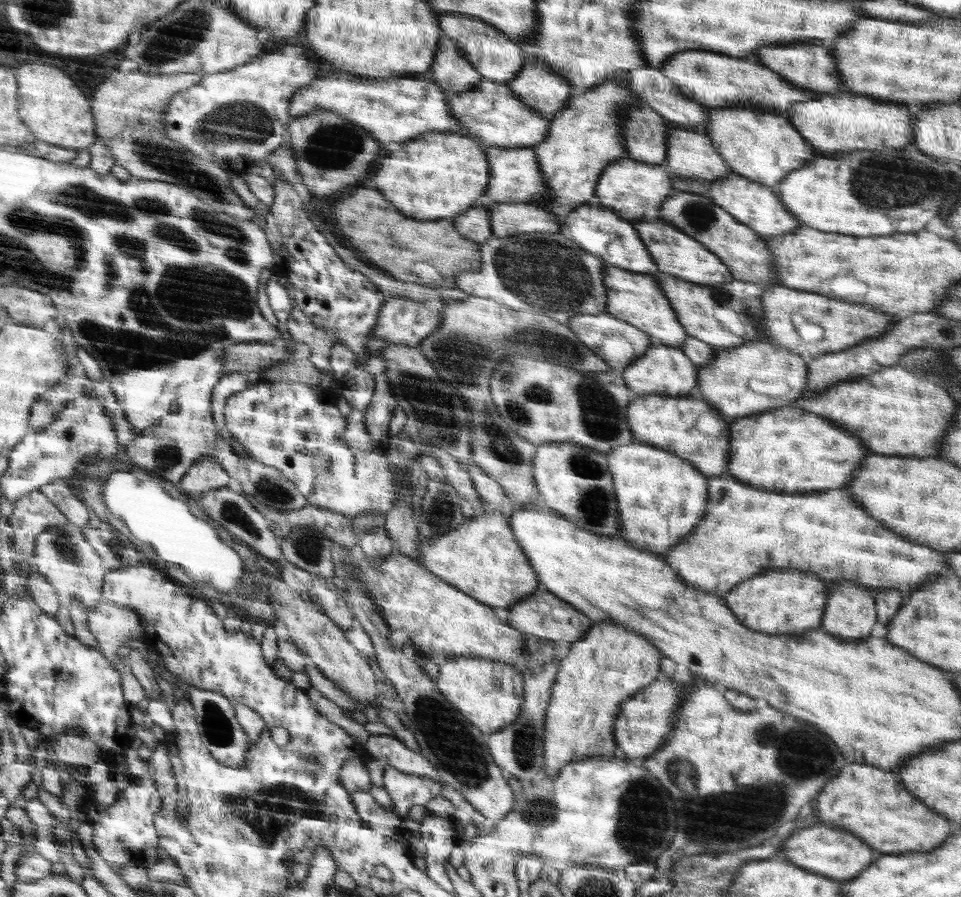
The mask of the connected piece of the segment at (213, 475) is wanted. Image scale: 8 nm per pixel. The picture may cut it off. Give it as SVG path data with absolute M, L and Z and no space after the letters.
M200 457L176 485L184 493L203 493L207 490L228 487L230 480L229 474L218 461L212 457Z

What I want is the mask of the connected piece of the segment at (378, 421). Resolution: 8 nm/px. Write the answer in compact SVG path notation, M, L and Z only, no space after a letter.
M386 375L375 376L376 388L374 390L374 400L366 408L366 430L374 442L374 448L386 440L388 434L388 422L392 418L392 412L396 408L392 388L386 384Z

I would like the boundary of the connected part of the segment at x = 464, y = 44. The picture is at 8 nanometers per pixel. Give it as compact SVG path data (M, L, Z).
M462 13L440 14L441 28L444 35L456 41L457 48L463 57L470 62L476 72L484 79L506 83L520 74L520 70L526 66L526 53L515 41L494 25L487 24L478 17Z

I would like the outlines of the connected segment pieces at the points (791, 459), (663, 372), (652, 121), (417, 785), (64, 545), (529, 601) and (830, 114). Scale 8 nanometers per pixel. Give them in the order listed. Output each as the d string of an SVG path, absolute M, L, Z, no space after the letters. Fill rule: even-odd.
M794 406L774 408L759 415L732 419L729 423L732 424L731 462L726 474L762 492L812 493L844 488L851 481L863 458L872 454L862 442L858 442L860 438L856 434L848 433L848 430L819 414Z
M668 345L652 346L642 358L636 360L630 367L624 369L624 384L630 395L666 395L668 397L688 397L690 390L699 386L701 368L686 355L682 348Z
M649 106L628 107L624 128L628 158L647 164L664 163L668 156L667 130L672 126L672 121Z
M392 767L385 768L383 781L383 788L394 802L399 817L406 816L413 806L424 806L444 790L441 782L419 774L406 774Z
M49 528L36 537L33 554L35 572L43 574L57 590L68 592L71 599L82 601L88 608L96 606L103 594L104 570L103 559L96 548L80 534L70 536L66 532L58 532Z
M542 584L538 586L538 590L534 594L528 595L522 602L518 602L515 606L508 609L510 611L510 617L507 620L508 624L526 634L533 634L534 636L562 644L565 648L572 643L578 643L582 640L586 632L594 624L575 605L571 605L568 601L556 596L555 593L546 590L546 587Z
M836 93L819 95L818 98L791 106L792 126L817 152L844 152L899 149L913 144L913 116L902 103L879 101L856 94Z

